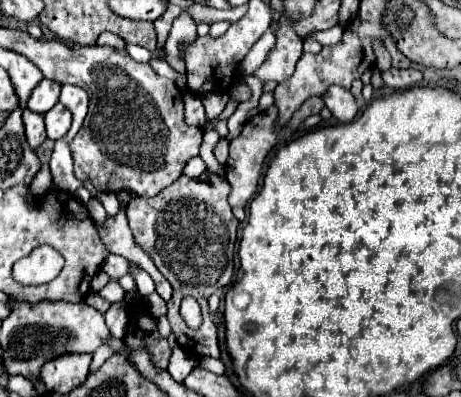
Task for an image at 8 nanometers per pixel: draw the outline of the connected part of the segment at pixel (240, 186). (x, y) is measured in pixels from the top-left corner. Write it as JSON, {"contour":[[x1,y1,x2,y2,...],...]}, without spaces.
{"contour":[[276,106,266,108,264,112,260,112,258,116,254,116,252,120,248,120,240,132,240,136,236,136,230,142,230,156,228,156,228,164,226,164,226,178,232,184,232,192,228,196,230,206,246,206,252,196,256,194,258,188,258,180,260,180,260,172,264,166,264,160,268,156,268,152,280,142,280,136,276,136,276,130,272,124,272,120,276,120,278,110]]}

